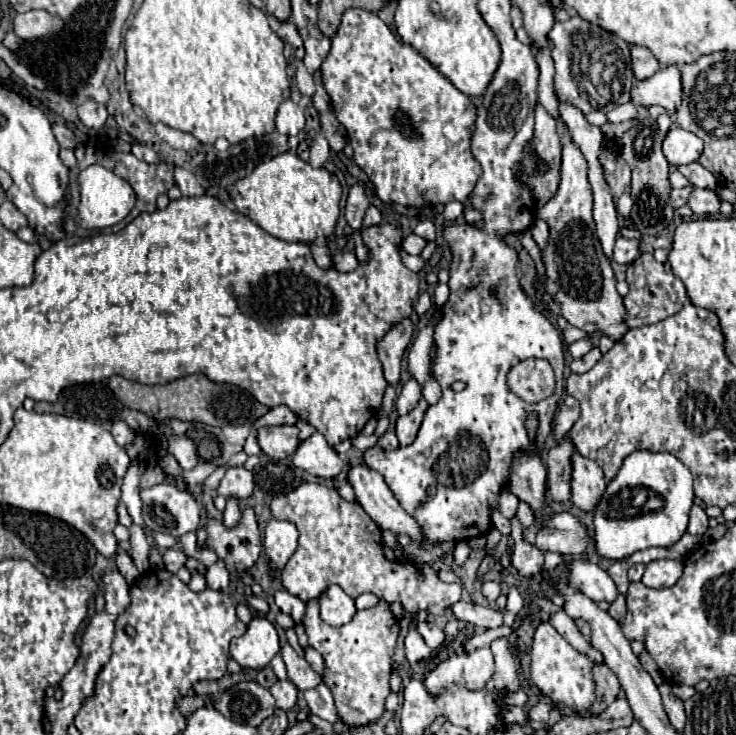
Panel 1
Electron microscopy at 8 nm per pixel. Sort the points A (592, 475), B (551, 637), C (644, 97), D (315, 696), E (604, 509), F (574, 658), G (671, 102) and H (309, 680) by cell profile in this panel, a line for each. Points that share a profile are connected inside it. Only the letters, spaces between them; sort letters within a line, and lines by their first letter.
A
B F
C G
D
E
H

